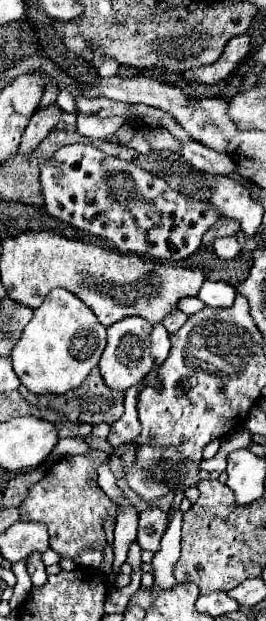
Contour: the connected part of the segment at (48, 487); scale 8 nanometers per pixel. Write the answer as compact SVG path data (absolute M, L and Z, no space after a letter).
M91 450L89 454L61 458L35 486L31 486L27 498L19 506L19 520L43 522L47 526L51 548L61 558L73 560L83 550L103 550L107 546L105 520L115 520L119 506L99 488L97 468L109 458L111 454L103 450Z

